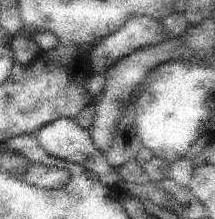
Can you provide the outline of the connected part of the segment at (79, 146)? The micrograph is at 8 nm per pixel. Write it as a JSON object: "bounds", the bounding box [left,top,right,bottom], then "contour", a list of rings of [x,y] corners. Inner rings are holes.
{"bounds":[36,118,121,187],"contour":[[[58,118],[39,129],[36,137],[51,156],[87,167],[104,185],[111,187],[121,178],[97,148],[90,131],[75,119]]]}

